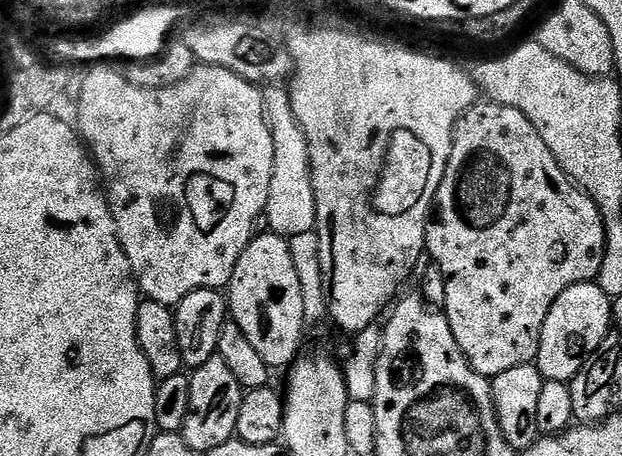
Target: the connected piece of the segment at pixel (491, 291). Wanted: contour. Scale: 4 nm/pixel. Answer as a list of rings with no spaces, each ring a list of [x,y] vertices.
[[[485,100],[483,103],[472,105],[458,119],[448,166],[440,189],[436,193],[434,216],[431,218],[428,230],[424,232],[424,243],[427,256],[429,258],[432,256],[431,264],[439,268],[446,283],[446,299],[442,312],[450,323],[450,331],[454,331],[454,339],[466,355],[470,367],[474,367],[478,375],[491,379],[502,375],[502,371],[510,371],[510,367],[533,364],[542,339],[542,323],[546,323],[546,315],[550,315],[550,307],[554,307],[558,295],[562,295],[562,291],[570,287],[587,281],[595,282],[599,278],[606,247],[606,227],[598,203],[594,203],[594,199],[590,199],[588,193],[565,175],[558,159],[550,155],[550,147],[546,147],[542,135],[534,131],[534,123],[530,123],[530,119],[522,115],[522,111],[514,111],[514,107]]]

